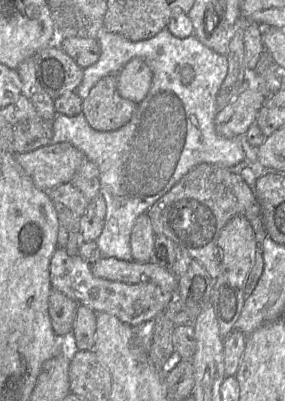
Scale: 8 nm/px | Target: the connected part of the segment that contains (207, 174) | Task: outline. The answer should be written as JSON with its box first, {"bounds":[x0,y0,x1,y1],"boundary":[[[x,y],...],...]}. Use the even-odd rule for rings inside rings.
{"bounds":[147,164,268,300],"boundary":[[[200,164],[190,170],[170,191],[158,199],[147,211],[155,235],[164,235],[176,245],[184,247],[192,259],[200,262],[210,277],[216,279],[221,270],[220,253],[217,240],[226,224],[236,215],[244,216],[251,224],[256,240],[255,263],[244,286],[245,300],[254,291],[264,270],[264,242],[268,237],[263,222],[260,203],[255,191],[243,180],[241,175],[213,164]]]}

